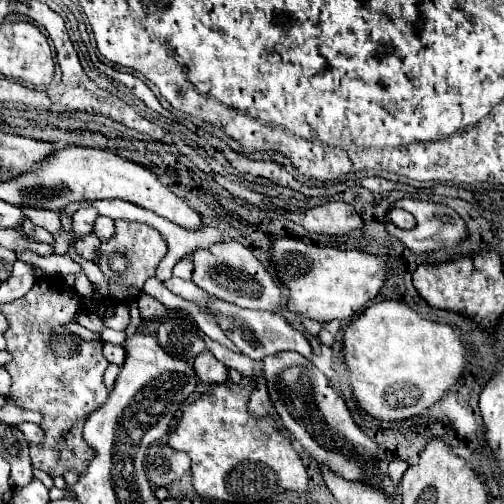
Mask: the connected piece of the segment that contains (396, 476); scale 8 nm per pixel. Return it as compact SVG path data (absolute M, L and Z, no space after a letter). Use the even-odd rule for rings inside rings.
M396 461L396 463L392 463L390 467L388 467L388 477L392 479L392 485L394 487L398 487L398 483L400 483L400 479L402 479L402 475L404 475L404 471L408 469L408 463L404 463L404 461Z

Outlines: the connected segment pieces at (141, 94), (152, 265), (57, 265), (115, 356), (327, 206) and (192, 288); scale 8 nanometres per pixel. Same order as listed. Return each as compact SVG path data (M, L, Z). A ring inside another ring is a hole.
M104 67L104 69L108 69L108 73L110 75L114 75L122 85L126 85L140 101L144 101L144 105L148 107L148 109L152 109L152 111L156 111L156 113L160 113L160 115L170 115L170 111L168 109L164 109L162 105L160 105L160 101L156 99L156 95L150 91L150 87L142 81L142 79L138 79L138 77L134 77L134 75L130 75L130 73L120 73L120 71L112 71L110 67Z
M122 219L116 221L116 235L114 235L110 241L104 241L102 247L100 247L100 251L98 251L98 253L100 253L98 267L102 269L102 273L104 273L104 275L108 277L108 281L110 281L112 299L124 301L124 299L126 299L126 291L122 291L122 287L126 287L126 285L138 285L138 287L142 287L144 281L154 275L154 271L156 271L158 263L164 259L166 251L168 251L166 241L164 241L164 237L162 237L154 227L150 227L150 225L146 225L146 223L136 223L136 221L122 221ZM112 253L124 255L124 257L128 259L128 267L126 267L124 273L114 273L114 271L110 271L108 261L110 261L110 255L112 255Z
M20 253L18 259L36 265L40 271L44 271L50 277L54 277L54 275L64 277L68 273L82 273L82 267L68 253L66 255L50 255L50 257L36 257L30 253L24 253L24 255Z
M104 343L104 357L110 363L116 363L120 367L124 363L124 347L122 345L112 345L112 343Z
M328 201L324 205L318 205L316 209L298 209L296 207L292 211L292 221L300 223L304 229L308 229L312 233L318 233L318 235L348 235L350 231L364 227L362 217L346 201Z
M170 277L164 281L164 287L170 289L172 293L188 299L188 301L194 301L194 303L202 303L206 301L206 293L200 291L192 281L182 281L182 279L176 279L176 277Z

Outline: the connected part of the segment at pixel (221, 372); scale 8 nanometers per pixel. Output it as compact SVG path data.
M204 351L200 353L196 359L194 359L194 365L192 369L196 371L196 377L202 381L202 383L208 383L208 385L220 385L220 383L226 383L228 381L228 369L214 359L212 353Z

